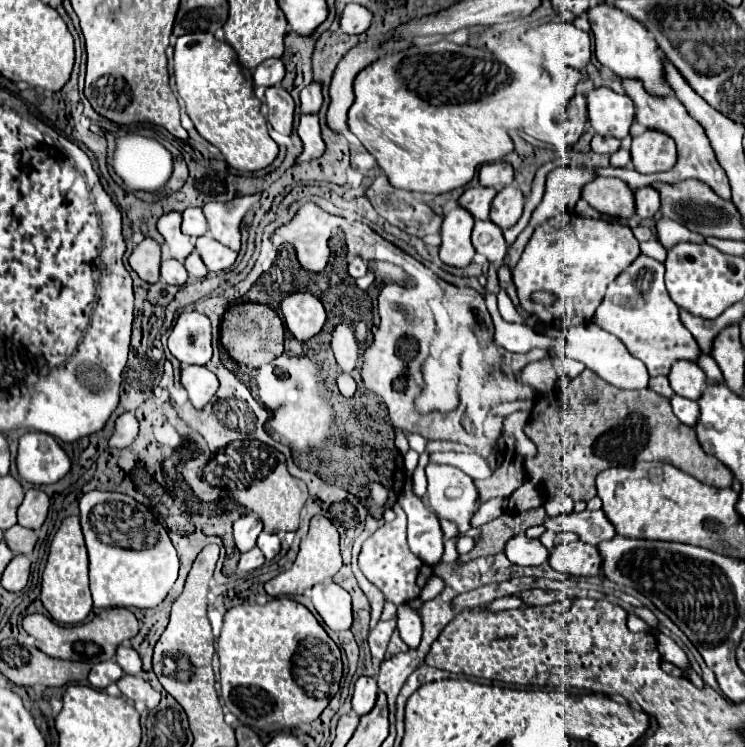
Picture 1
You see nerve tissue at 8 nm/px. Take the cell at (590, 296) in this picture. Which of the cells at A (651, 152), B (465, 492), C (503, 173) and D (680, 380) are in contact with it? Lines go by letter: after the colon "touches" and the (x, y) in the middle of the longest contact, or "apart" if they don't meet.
A: apart
B: apart
C: apart
D: apart

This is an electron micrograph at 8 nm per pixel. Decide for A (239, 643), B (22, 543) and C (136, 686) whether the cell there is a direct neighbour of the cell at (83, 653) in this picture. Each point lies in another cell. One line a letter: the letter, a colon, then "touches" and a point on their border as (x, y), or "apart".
A: apart
B: apart
C: apart

